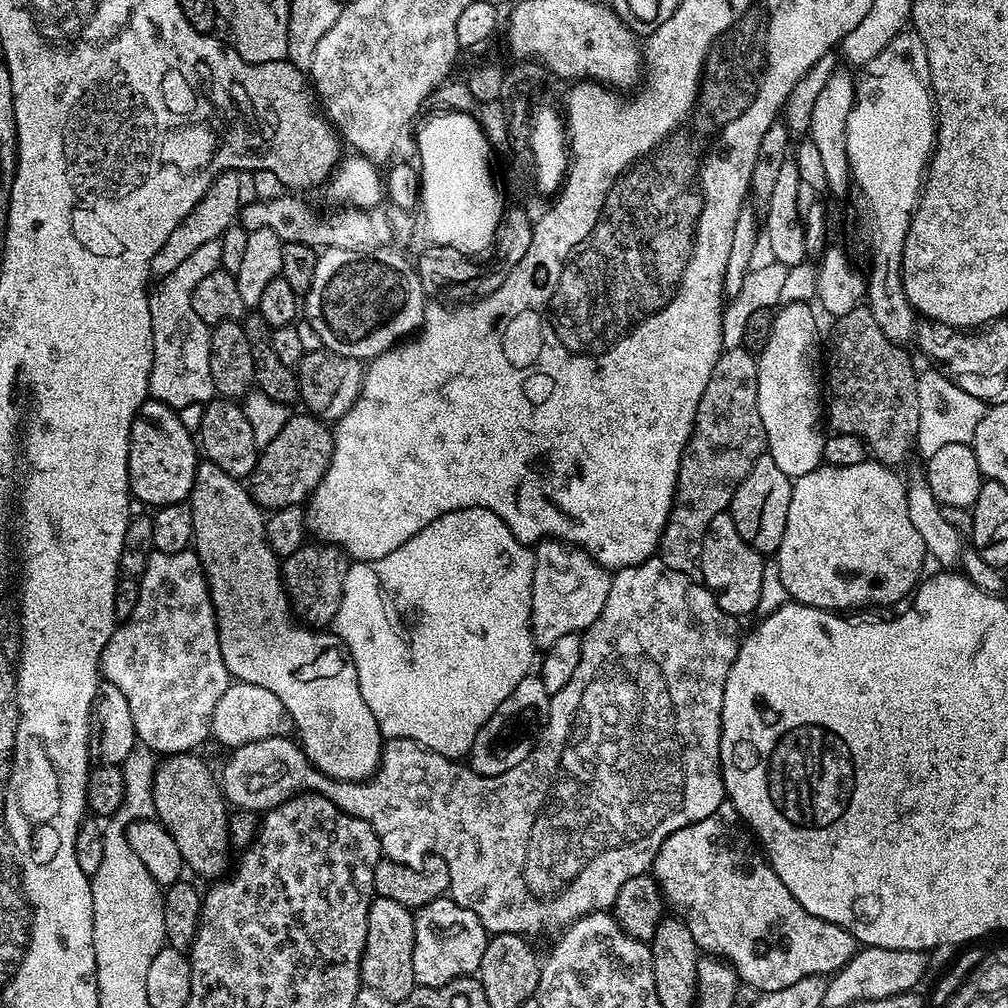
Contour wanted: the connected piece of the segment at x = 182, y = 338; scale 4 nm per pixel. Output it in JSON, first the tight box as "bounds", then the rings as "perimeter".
{"bounds":[148,239,222,409],"perimeter":[[[219,239],[205,242],[179,267],[162,277],[148,297],[152,323],[152,369],[148,391],[151,399],[161,400],[169,408],[182,409],[191,404],[205,405],[217,395],[210,378],[210,328],[194,314],[194,286],[206,274],[220,268],[222,246]]]}

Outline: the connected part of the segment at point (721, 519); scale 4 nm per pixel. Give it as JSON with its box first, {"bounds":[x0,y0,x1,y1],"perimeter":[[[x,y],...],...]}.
{"bounds":[698,511,765,618],"perimeter":[[[722,511],[716,515],[714,522],[710,522],[706,530],[698,576],[707,588],[715,592],[718,606],[722,606],[726,614],[745,618],[744,616],[752,616],[758,606],[764,561],[765,557],[755,552],[742,538],[742,534],[738,534],[731,515]]]}

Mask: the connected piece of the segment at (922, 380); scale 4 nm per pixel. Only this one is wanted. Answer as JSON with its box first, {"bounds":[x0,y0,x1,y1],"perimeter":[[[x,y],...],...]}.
{"bounds":[916,368,988,458],"perimeter":[[[936,368],[923,370],[917,375],[919,430],[916,435],[917,451],[927,458],[939,448],[952,443],[971,443],[973,432],[985,416],[988,406],[948,379]]]}

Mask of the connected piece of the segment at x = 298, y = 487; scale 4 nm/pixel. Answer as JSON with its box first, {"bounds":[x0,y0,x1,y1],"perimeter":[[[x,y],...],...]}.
{"bounds":[246,415,332,510],"perimeter":[[[289,415],[281,433],[256,457],[256,465],[246,487],[257,506],[262,510],[294,508],[303,505],[322,482],[326,466],[332,457],[332,428],[325,421],[311,415]]]}

